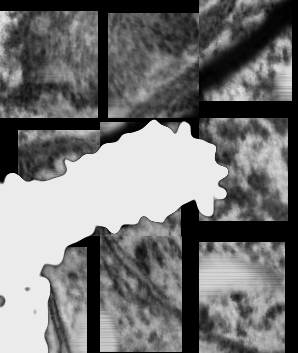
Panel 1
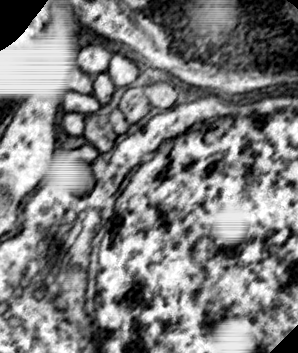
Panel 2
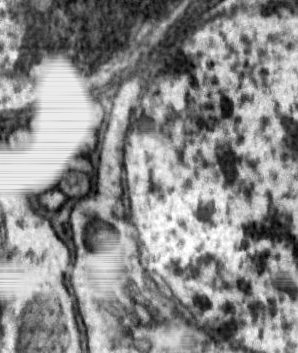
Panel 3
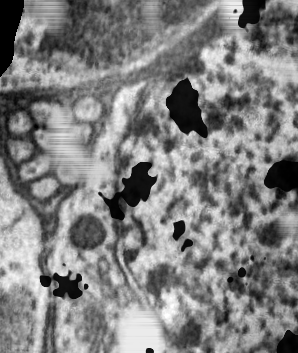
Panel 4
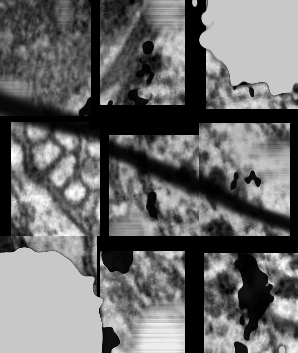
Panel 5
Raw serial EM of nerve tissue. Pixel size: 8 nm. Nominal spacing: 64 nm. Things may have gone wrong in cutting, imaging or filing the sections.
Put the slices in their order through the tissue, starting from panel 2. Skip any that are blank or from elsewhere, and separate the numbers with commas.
2, 5, 3, 1, 4

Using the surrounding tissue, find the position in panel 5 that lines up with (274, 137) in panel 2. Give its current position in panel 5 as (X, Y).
(175, 59)

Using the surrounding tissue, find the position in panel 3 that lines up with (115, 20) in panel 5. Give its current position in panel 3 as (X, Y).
(154, 13)

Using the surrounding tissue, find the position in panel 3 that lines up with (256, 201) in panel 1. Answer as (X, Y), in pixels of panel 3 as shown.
(272, 233)

